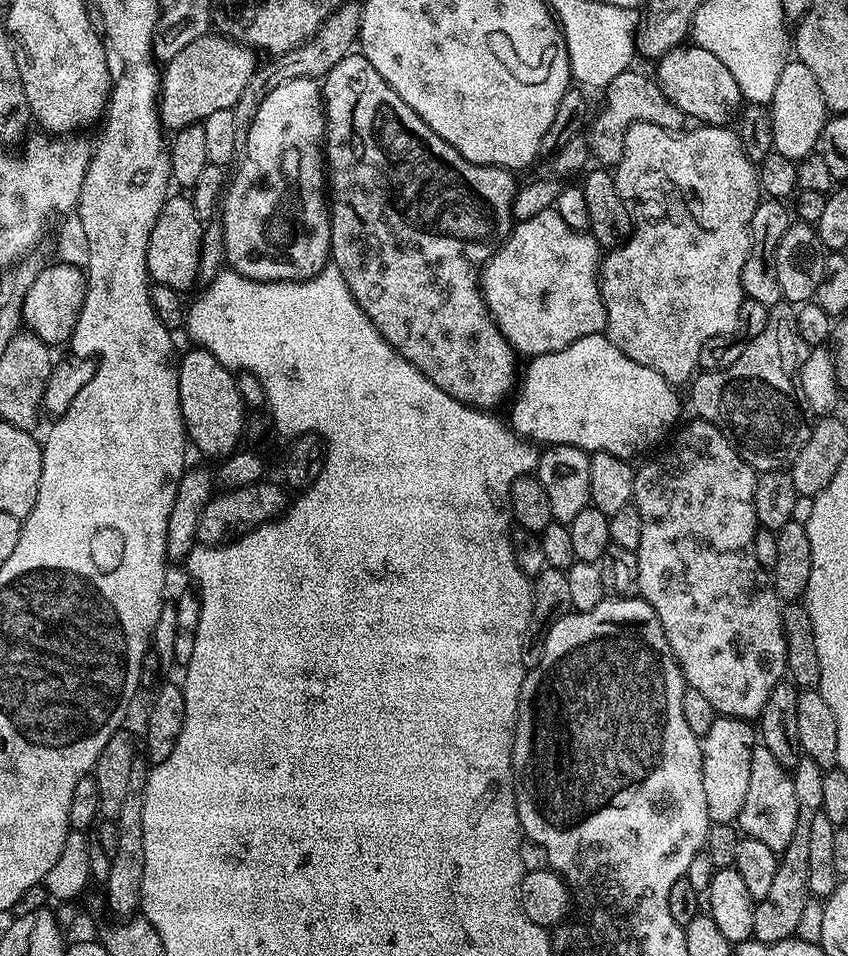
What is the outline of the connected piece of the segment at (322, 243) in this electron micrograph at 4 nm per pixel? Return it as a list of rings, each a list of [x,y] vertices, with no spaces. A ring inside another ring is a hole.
[[[294,78],[270,90],[258,108],[246,152],[235,168],[236,177],[231,177],[222,197],[225,261],[251,280],[314,278],[329,263],[332,250],[330,204],[326,199],[326,109],[321,85],[315,79]]]

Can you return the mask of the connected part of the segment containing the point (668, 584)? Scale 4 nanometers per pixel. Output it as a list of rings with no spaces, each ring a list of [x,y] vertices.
[[[699,418],[693,421],[693,424],[686,425],[684,429],[681,427],[671,437],[672,445],[665,452],[655,453],[656,460],[648,460],[641,468],[635,469],[632,499],[638,514],[642,514],[642,542],[638,542],[638,550],[635,552],[638,558],[638,596],[651,606],[654,614],[658,614],[672,657],[680,663],[685,685],[700,691],[709,700],[710,706],[714,706],[717,714],[752,722],[762,714],[762,706],[766,706],[766,698],[770,698],[770,690],[774,690],[774,686],[781,684],[787,669],[787,644],[784,641],[780,617],[782,601],[776,595],[769,573],[760,565],[758,558],[754,558],[754,534],[758,527],[754,514],[754,486],[758,473],[736,453],[732,441],[719,428]]]

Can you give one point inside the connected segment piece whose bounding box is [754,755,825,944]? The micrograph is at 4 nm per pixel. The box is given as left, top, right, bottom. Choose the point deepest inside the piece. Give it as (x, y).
(778, 916)

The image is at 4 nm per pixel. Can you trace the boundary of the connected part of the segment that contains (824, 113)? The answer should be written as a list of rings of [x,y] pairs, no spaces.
[[[789,59],[778,74],[778,86],[774,86],[774,98],[770,105],[773,126],[773,146],[782,158],[799,161],[816,152],[816,143],[822,134],[824,121],[830,113],[818,90],[814,74],[802,61]]]

